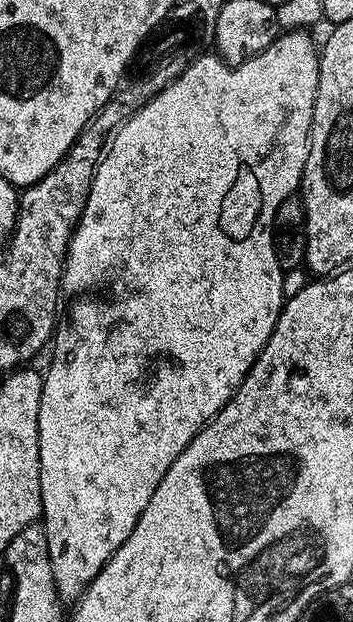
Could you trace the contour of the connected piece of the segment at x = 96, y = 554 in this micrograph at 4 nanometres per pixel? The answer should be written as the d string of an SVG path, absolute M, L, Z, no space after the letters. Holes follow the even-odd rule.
M290 29L287 32L287 35L286 32L279 34L278 40L272 45L268 45L268 49L264 49L256 57L252 57L248 61L237 65L226 63L214 53L211 53L211 55L202 55L199 59L195 58L184 69L184 73L180 77L176 77L176 81L172 81L172 85L168 85L160 94L152 97L152 101L148 101L141 111L137 111L135 115L130 116L125 123L119 126L118 130L111 136L111 140L103 152L102 159L98 162L96 173L93 175L92 185L89 187L88 197L85 199L84 209L82 210L81 217L78 219L74 234L70 239L71 250L86 249L86 274L78 271L70 272L70 270L63 274L61 290L65 294L67 291L70 295L67 305L65 302L61 317L55 328L54 338L50 345L50 350L52 349L50 368L45 368L42 377L42 392L40 393L40 417L38 418L38 440L40 441L40 497L42 498L42 514L40 519L45 526L46 536L48 537L48 557L52 561L52 577L56 581L59 600L77 600L82 592L85 591L87 583L93 581L100 573L103 565L114 556L114 551L120 549L120 545L124 545L124 541L128 541L128 533L132 533L132 529L136 525L140 513L144 513L144 509L148 505L152 493L156 493L156 485L160 485L160 481L164 477L164 473L168 473L172 461L176 461L176 457L180 457L180 453L197 437L198 432L238 392L238 386L242 384L244 377L252 369L252 365L256 361L256 357L264 349L268 337L272 337L272 329L280 317L284 302L284 294L282 295L282 279L284 279L284 273L280 269L280 261L276 257L276 249L274 248L274 237L276 234L275 219L277 217L277 209L280 208L280 203L285 198L293 196L302 186L302 170L308 161L310 126L312 125L312 117L314 116L316 85L318 84L319 52L316 50L316 43L314 47L313 41L305 35L305 30ZM101 207L106 211L110 211L111 215L111 219L106 219L103 223L100 223L100 213L98 211Z

